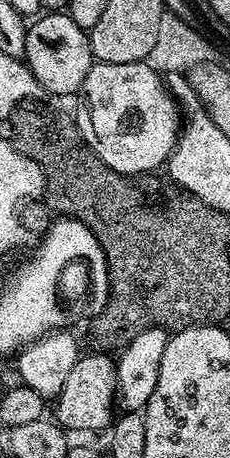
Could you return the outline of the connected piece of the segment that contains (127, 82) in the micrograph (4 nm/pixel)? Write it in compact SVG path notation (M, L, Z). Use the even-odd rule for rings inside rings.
M94 61L79 91L80 97L85 97L81 111L75 114L81 137L97 153L99 160L103 160L103 164L107 164L120 174L148 174L160 171L160 166L162 169L168 163L183 125L173 95L169 93L163 78L160 78L149 65L148 61L131 64L107 64Z

